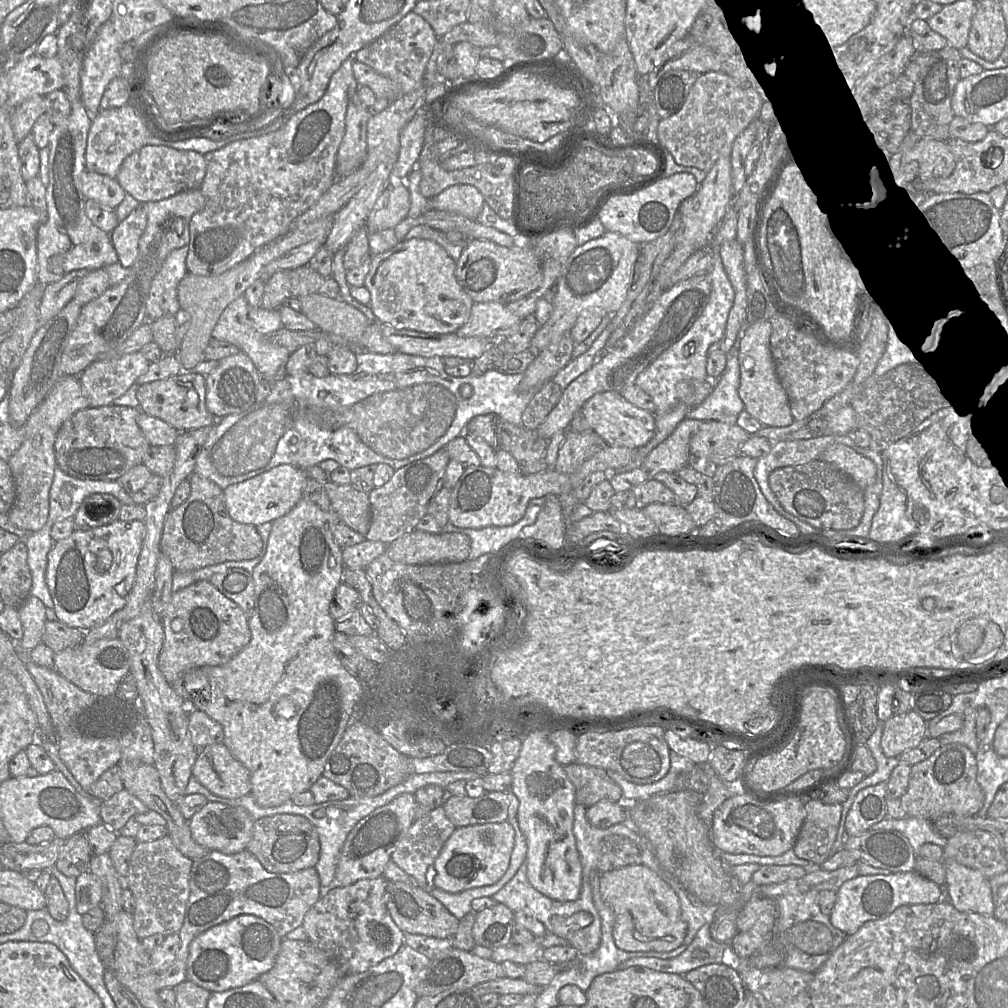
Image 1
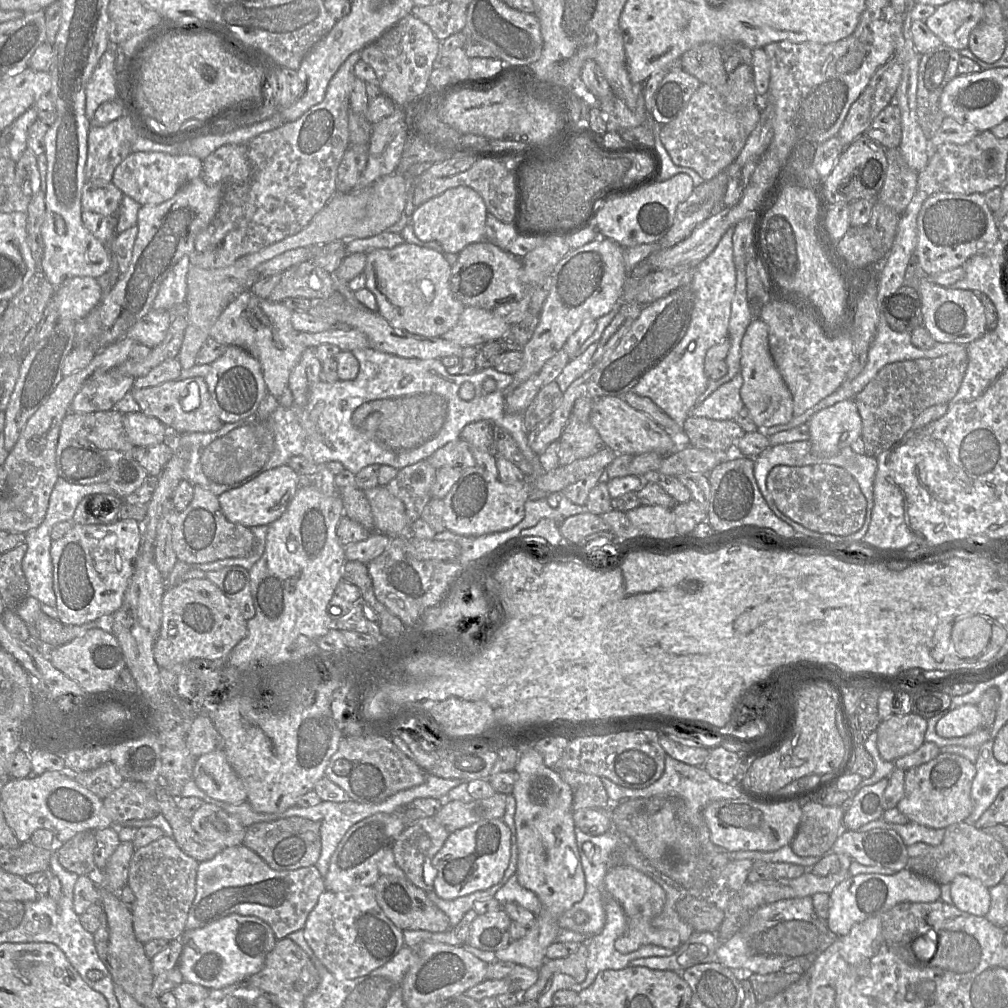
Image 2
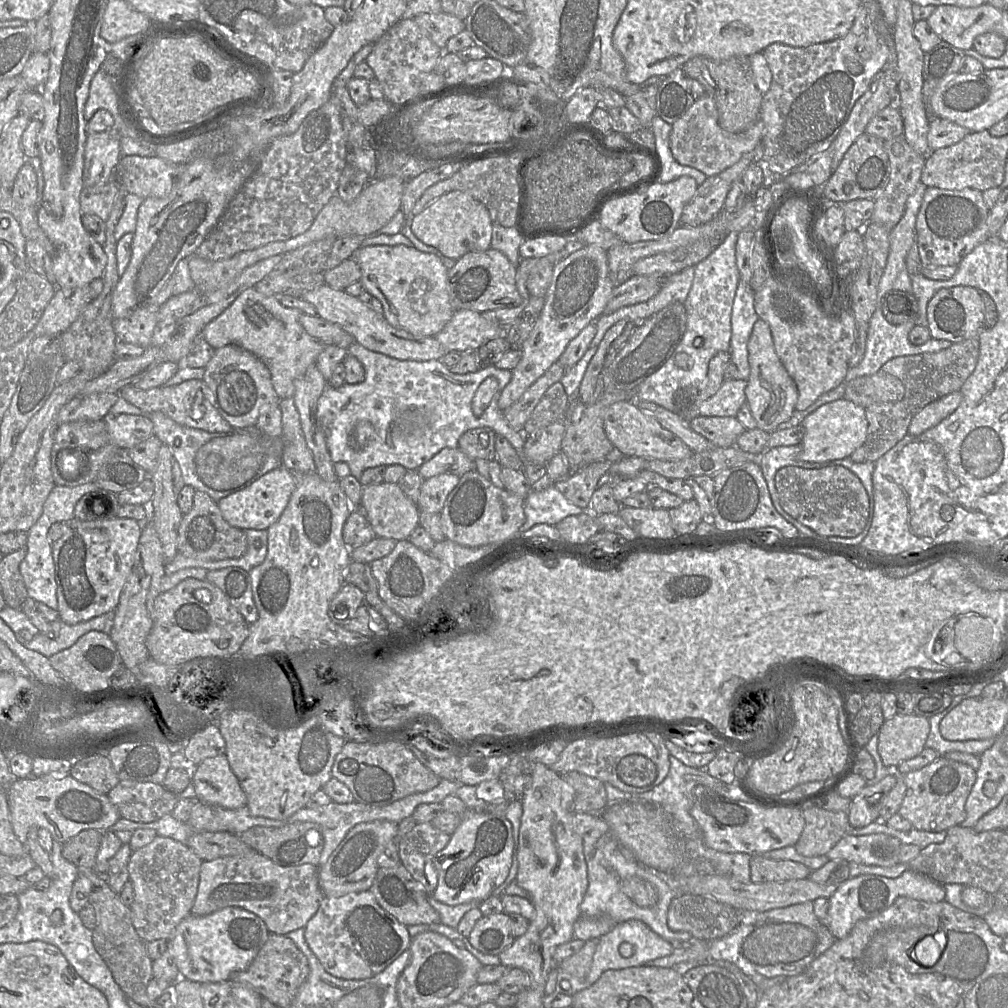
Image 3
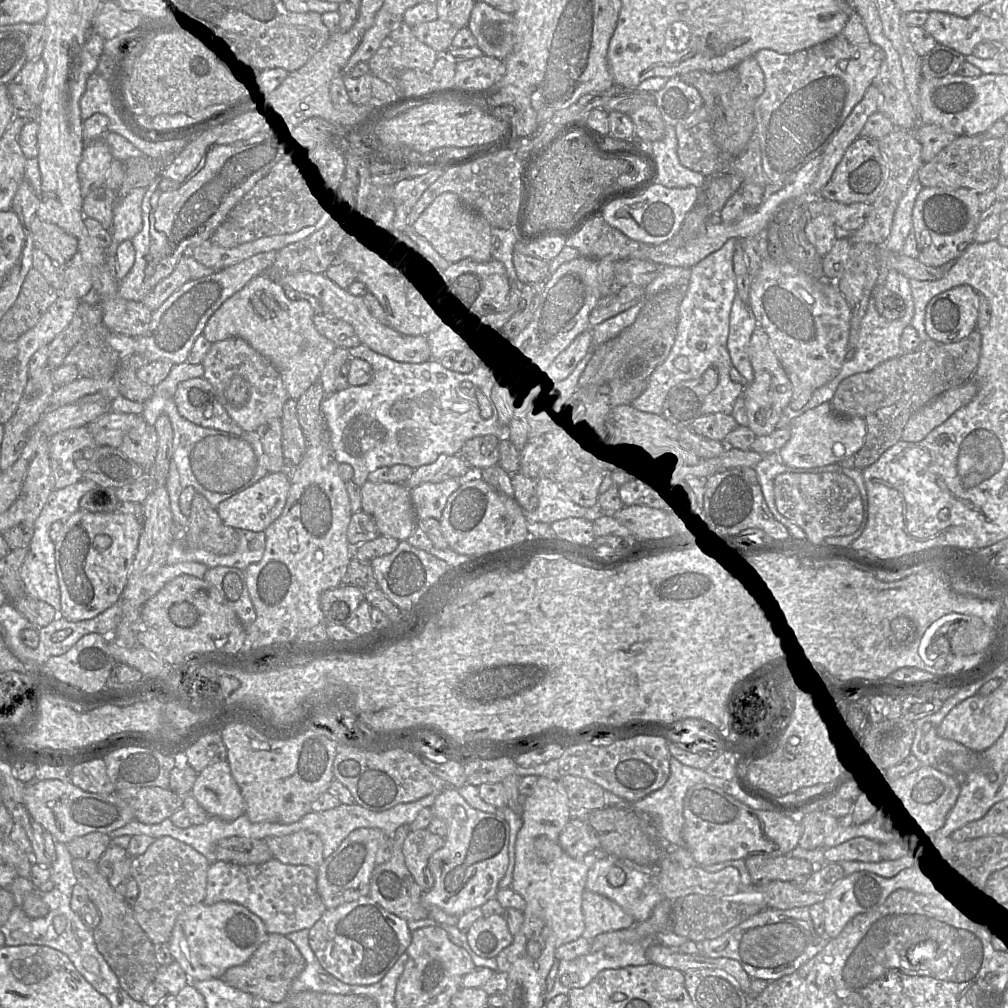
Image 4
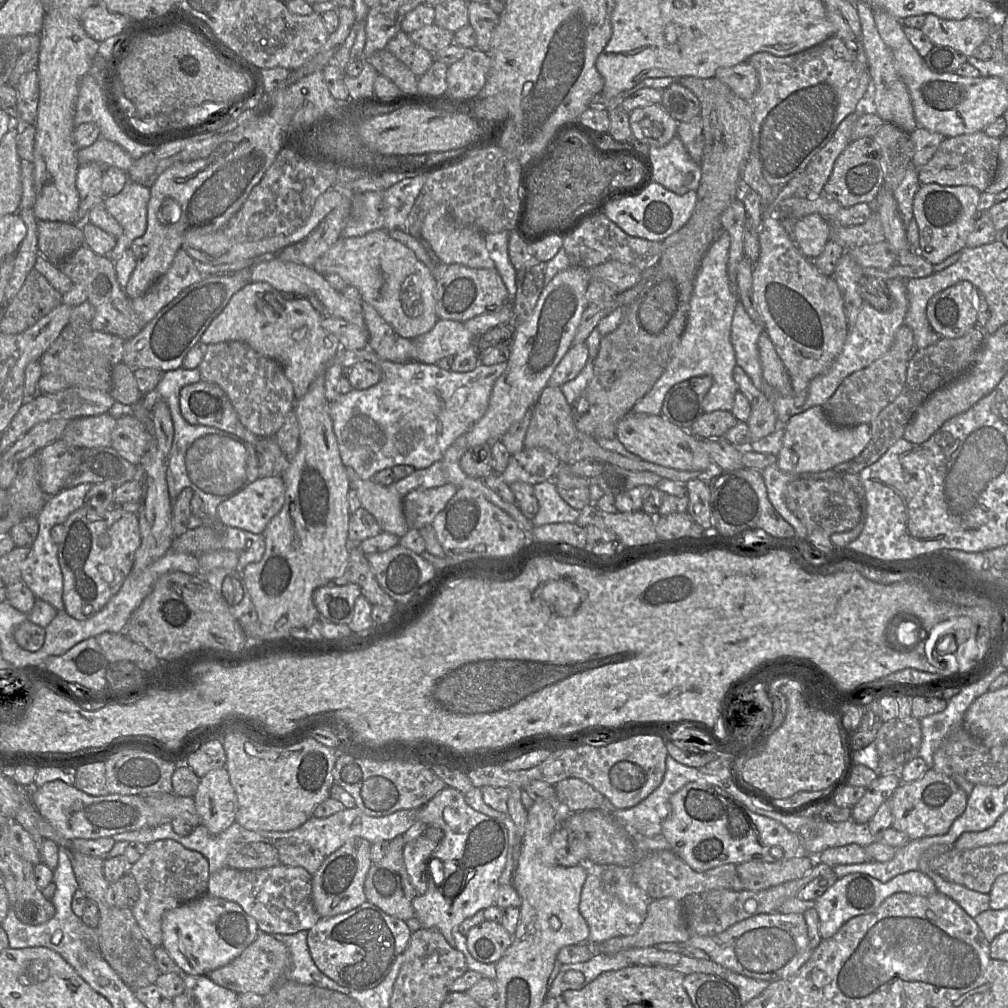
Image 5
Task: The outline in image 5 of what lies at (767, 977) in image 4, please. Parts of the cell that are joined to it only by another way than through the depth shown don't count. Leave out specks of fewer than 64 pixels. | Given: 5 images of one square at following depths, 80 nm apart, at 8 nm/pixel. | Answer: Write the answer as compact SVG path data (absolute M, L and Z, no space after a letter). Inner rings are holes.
M779 912L758 914L739 921L712 936L690 936L682 943L703 950L720 966L757 980L769 982L786 978L803 966L813 950L810 948L807 925L803 914Z

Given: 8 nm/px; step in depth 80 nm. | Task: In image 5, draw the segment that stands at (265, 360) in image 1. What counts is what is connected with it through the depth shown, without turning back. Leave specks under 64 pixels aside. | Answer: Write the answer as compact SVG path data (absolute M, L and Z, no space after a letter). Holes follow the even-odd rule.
M249 282L232 296L200 341L206 345L243 342L260 355L276 360L292 383L295 398L300 399L342 349L338 338L321 326L322 319L323 315L307 299L286 300L281 291L267 282Z

